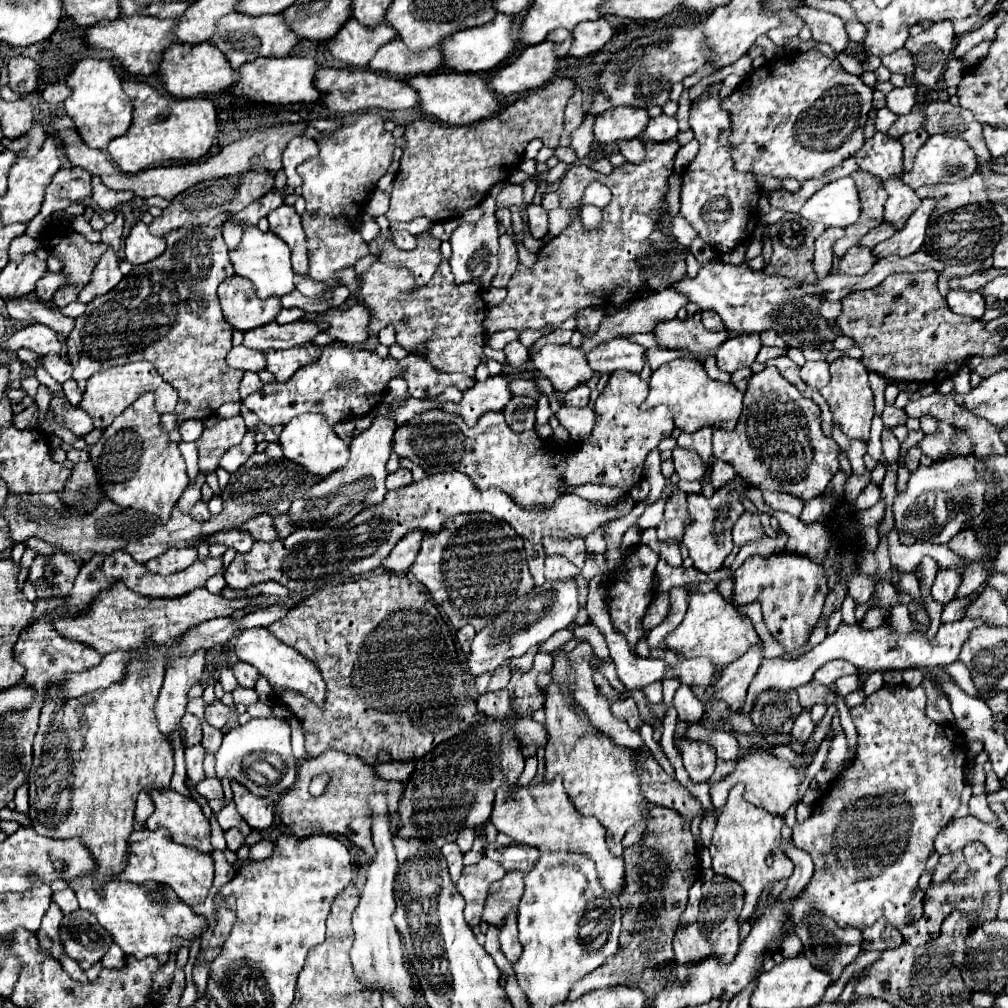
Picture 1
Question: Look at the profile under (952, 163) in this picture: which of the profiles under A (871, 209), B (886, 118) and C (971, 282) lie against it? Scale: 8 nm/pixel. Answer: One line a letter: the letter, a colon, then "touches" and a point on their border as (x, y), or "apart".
A: apart
B: apart
C: apart

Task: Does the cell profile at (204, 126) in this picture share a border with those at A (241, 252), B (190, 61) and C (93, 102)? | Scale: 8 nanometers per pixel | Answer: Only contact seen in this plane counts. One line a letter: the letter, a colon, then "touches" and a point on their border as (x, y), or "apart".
A: apart
B: touches (184, 97)
C: touches (131, 114)

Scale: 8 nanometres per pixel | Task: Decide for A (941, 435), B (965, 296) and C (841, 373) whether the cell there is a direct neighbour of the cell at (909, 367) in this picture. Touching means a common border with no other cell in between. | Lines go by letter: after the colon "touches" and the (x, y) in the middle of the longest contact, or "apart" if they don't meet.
A: apart
B: touches (959, 313)
C: touches (864, 366)

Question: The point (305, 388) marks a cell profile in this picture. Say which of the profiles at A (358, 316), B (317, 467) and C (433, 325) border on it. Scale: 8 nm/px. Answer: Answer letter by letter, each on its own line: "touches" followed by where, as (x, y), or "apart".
A: touches (343, 344)
B: touches (311, 412)
C: touches (436, 369)

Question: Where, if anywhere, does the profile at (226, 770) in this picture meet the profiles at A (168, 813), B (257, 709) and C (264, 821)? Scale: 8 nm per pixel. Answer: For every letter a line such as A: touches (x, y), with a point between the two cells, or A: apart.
A: apart
B: touches (262, 717)
C: touches (251, 791)

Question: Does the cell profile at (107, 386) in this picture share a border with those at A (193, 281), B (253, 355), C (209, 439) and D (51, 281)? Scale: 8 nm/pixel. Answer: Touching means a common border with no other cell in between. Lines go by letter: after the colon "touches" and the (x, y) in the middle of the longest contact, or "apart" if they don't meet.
A: touches (136, 361)
B: apart
C: apart
D: apart

